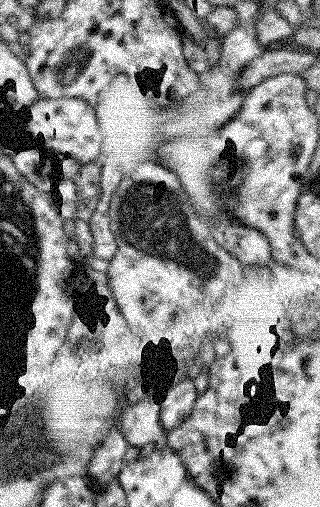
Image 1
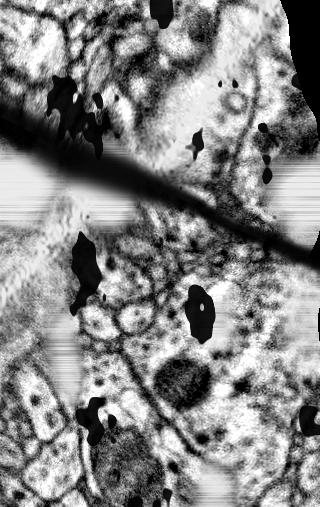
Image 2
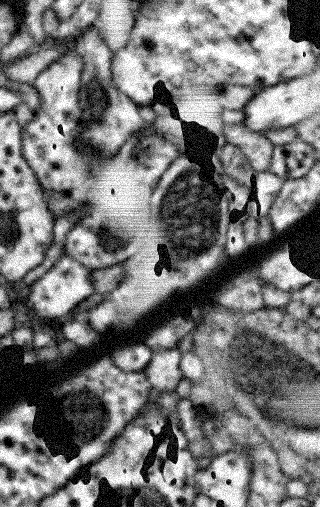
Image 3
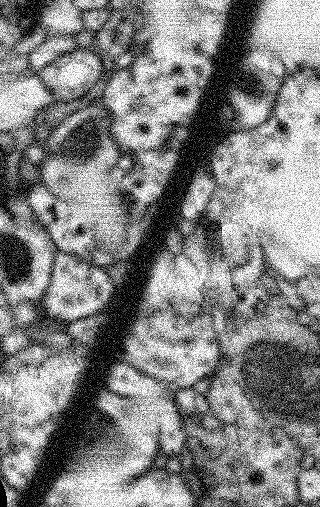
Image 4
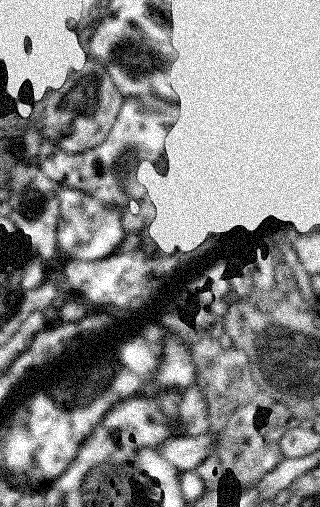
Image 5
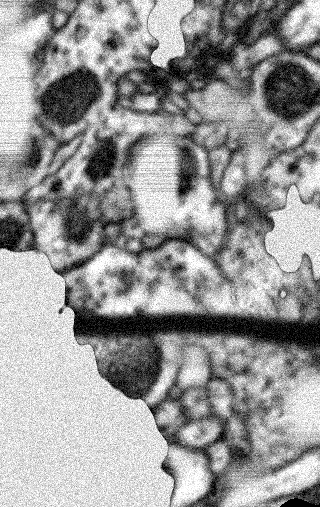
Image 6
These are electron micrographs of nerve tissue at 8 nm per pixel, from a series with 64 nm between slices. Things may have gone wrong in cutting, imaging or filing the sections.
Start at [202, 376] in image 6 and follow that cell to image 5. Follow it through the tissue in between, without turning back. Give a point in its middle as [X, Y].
[179, 374]

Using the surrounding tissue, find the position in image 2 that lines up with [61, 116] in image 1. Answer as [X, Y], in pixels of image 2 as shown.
[36, 39]

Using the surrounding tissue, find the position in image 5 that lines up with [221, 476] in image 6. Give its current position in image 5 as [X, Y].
[186, 504]

